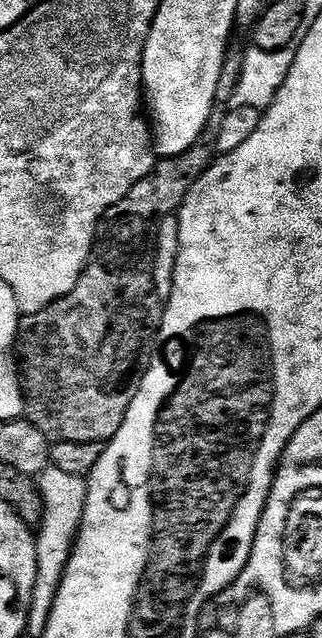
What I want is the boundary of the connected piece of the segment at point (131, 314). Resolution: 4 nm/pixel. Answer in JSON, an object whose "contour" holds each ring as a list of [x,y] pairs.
{"contour":[[[231,54],[222,63],[220,79],[216,85],[216,97],[212,113],[200,137],[182,155],[171,159],[159,158],[154,167],[112,209],[104,213],[98,222],[98,233],[90,259],[86,263],[76,289],[62,299],[56,299],[40,313],[22,315],[18,325],[20,371],[24,376],[26,396],[25,418],[30,420],[51,444],[64,441],[88,441],[107,444],[116,437],[120,425],[124,425],[128,409],[140,389],[150,359],[158,342],[158,330],[162,324],[163,300],[154,294],[154,250],[158,227],[164,217],[175,214],[185,203],[192,185],[200,181],[218,155],[220,128],[230,112],[236,85],[240,81],[241,54]]]}

